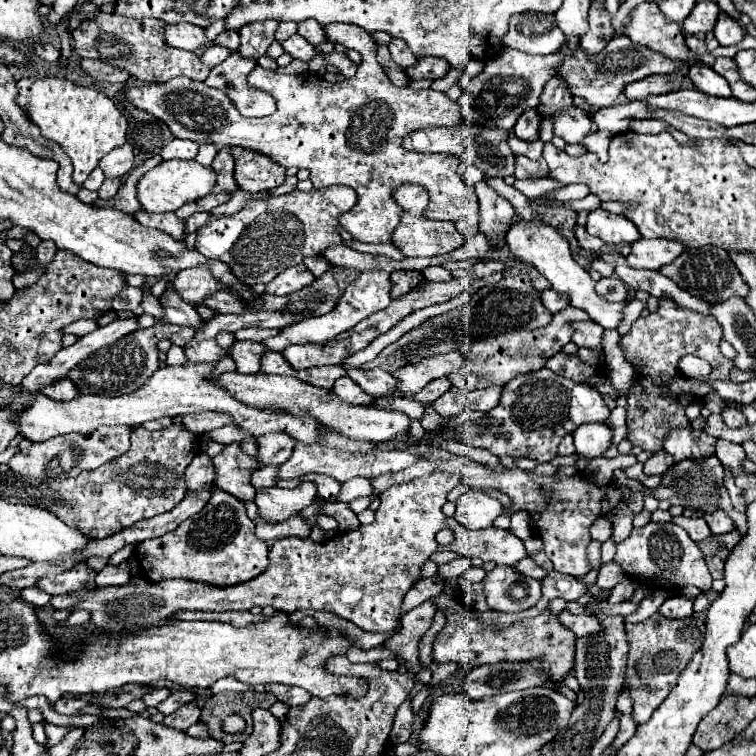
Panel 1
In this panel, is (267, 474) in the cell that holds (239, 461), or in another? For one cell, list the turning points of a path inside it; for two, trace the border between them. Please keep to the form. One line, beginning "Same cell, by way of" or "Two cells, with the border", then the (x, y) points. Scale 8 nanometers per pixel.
Two cells, with the border (255, 469), (253, 470), (253, 474), (251, 475), (250, 481), (251, 485), (255, 488), (255, 493)

